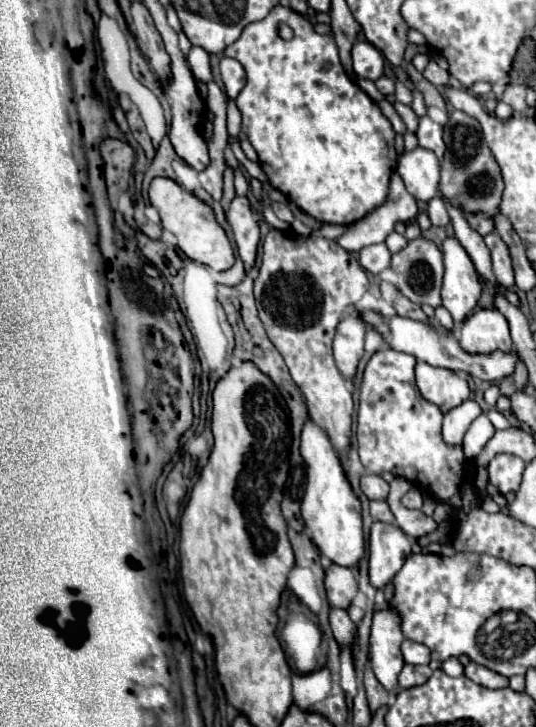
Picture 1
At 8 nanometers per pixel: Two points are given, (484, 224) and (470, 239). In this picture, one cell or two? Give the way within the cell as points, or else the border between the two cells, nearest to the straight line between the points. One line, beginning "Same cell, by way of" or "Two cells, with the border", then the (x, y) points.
Two cells, with the border (467, 215), (466, 218), (469, 222), (469, 225), (471, 225), (471, 227), (473, 227), (475, 231), (478, 231), (482, 236), (484, 236)

